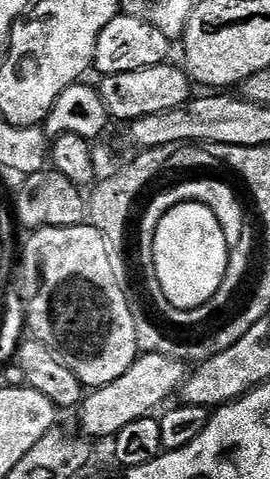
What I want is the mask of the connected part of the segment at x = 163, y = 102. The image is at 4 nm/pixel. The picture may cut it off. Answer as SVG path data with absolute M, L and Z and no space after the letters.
M167 61L148 69L136 69L132 73L101 76L97 89L106 106L107 116L111 120L133 121L156 113L168 113L189 103L192 98L192 80L181 66L173 67L172 64Z

